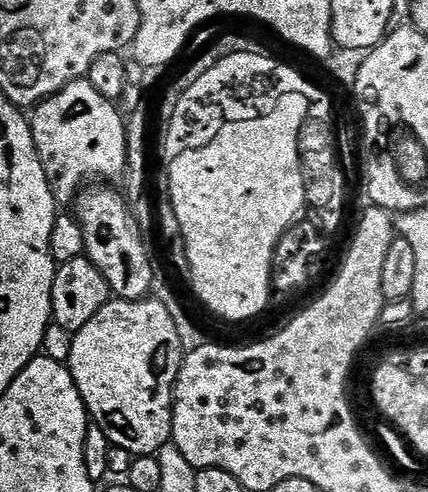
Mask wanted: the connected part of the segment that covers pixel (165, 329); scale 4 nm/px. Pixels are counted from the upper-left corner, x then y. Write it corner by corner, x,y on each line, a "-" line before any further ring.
156,296
139,298
136,302
116,298
106,303
86,328
73,333
70,360
66,365
74,376
89,419
102,428
109,443
115,449
117,446
125,450
128,456
156,456
163,446
169,445
172,436
172,400
184,356
175,322
163,301

